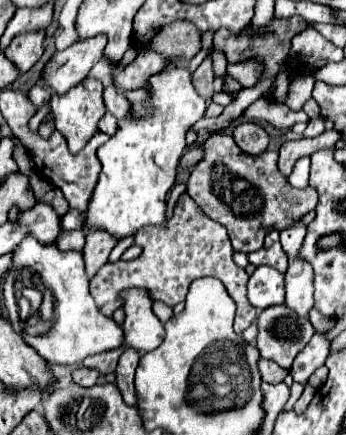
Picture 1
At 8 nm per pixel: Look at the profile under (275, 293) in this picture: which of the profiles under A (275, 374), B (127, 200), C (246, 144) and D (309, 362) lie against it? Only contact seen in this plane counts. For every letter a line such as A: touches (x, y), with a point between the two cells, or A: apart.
A: apart
B: apart
C: apart
D: apart

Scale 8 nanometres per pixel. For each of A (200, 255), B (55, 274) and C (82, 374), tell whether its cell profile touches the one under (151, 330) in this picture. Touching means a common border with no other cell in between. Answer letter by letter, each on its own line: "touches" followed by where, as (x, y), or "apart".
A: touches (137, 288)
B: touches (123, 334)
C: apart

